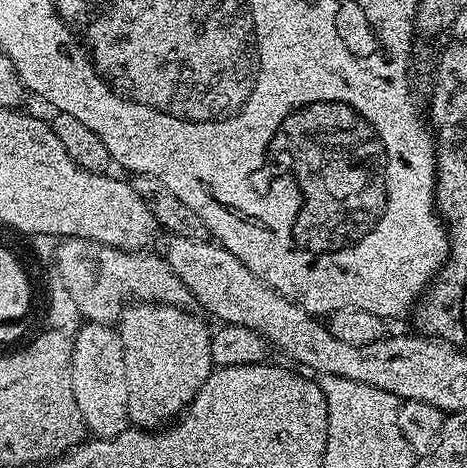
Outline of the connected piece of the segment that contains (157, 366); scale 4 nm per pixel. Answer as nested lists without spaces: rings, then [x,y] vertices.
[[[134,301],[123,308],[120,334],[124,369],[127,371],[128,415],[131,426],[156,430],[169,425],[186,410],[196,391],[200,391],[204,379],[208,379],[208,375],[216,368],[210,346],[211,326],[206,326],[197,312],[189,313],[188,310],[186,307],[157,301]]]

